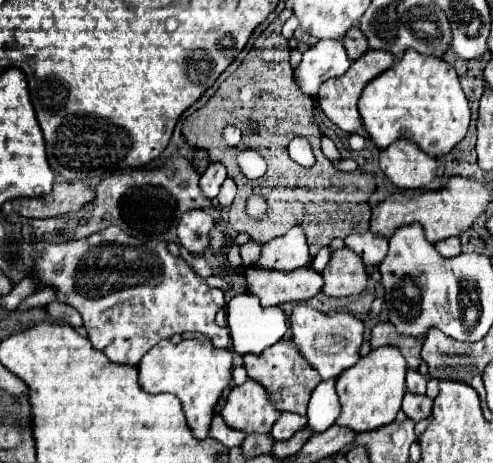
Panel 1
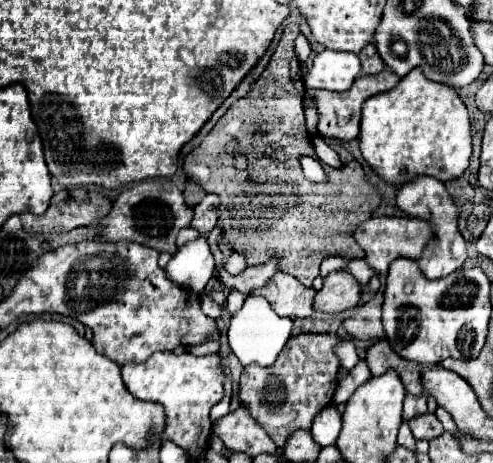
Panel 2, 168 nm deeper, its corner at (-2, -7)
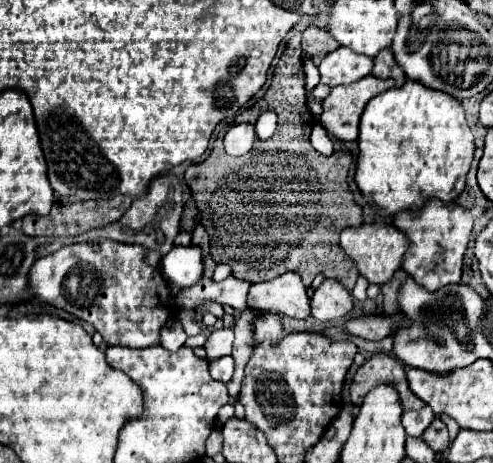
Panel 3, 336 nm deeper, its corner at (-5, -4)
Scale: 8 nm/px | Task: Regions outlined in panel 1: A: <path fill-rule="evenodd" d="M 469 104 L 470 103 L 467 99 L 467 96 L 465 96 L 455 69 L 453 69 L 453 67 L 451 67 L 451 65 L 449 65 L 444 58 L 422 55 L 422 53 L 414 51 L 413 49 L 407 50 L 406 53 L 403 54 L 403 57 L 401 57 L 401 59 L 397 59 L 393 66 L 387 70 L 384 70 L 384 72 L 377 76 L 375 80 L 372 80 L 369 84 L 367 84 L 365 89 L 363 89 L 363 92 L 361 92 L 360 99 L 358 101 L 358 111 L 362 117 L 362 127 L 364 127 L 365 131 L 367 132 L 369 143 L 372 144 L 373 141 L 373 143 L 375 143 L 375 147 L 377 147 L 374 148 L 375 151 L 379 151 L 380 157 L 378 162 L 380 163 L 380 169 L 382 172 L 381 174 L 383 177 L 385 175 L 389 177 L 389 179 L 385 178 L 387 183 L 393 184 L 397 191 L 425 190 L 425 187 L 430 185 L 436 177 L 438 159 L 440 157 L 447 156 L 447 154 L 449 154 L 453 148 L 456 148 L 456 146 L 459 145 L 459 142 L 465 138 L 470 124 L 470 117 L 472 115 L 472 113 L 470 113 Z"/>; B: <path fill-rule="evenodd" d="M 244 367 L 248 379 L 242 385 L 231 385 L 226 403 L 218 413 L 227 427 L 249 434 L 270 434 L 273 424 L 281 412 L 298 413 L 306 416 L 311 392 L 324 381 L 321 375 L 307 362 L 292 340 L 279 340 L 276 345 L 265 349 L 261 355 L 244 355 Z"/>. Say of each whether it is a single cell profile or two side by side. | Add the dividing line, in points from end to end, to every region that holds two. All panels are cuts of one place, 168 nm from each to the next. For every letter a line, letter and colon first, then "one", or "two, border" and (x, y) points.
A: two, border (379, 151), (394, 140), (407, 138), (437, 160)
B: two, border (248, 379), (251, 378), (262, 386), (272, 404), (280, 412)

